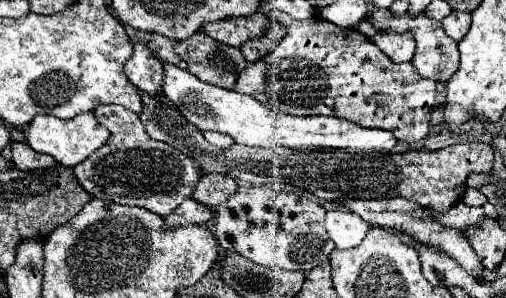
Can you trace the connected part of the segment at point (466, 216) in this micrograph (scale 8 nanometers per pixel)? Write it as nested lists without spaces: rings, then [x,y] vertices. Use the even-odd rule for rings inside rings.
[[[458,202],[458,204],[454,204],[446,214],[432,212],[432,216],[434,216],[438,222],[442,222],[444,226],[462,230],[462,228],[468,228],[468,224],[478,224],[478,220],[482,220],[482,216],[484,216],[484,210],[482,210],[482,208],[466,206],[464,202]]]

